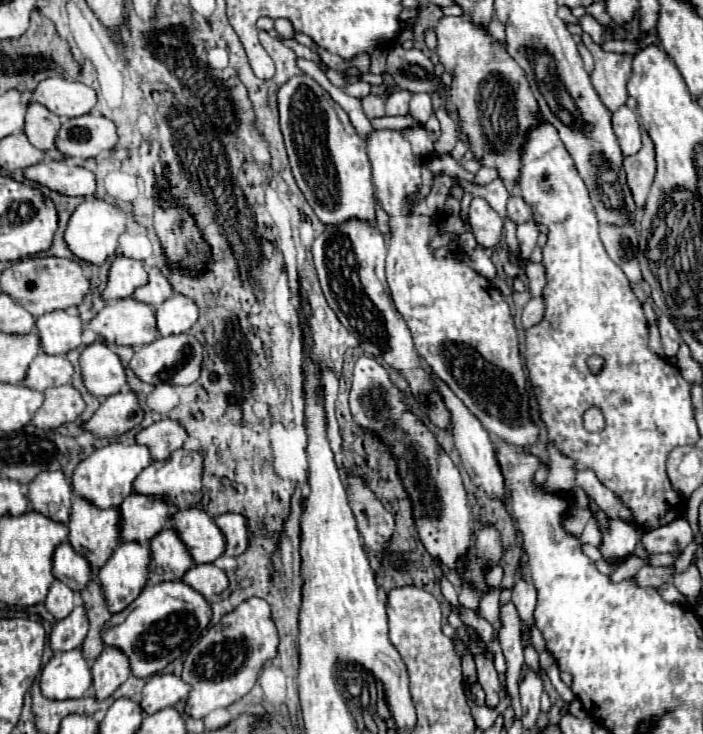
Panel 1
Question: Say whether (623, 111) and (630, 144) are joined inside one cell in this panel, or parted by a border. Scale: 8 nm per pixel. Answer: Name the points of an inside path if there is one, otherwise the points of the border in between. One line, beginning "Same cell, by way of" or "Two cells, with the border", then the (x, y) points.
Same cell, by way of (632, 128)

